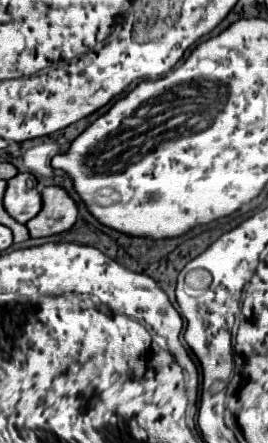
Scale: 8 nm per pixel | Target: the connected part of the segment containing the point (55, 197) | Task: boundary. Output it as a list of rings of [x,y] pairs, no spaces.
[[[46,186],[42,190],[42,210],[38,216],[26,222],[30,236],[52,236],[66,232],[74,226],[78,218],[76,198],[62,186]]]

